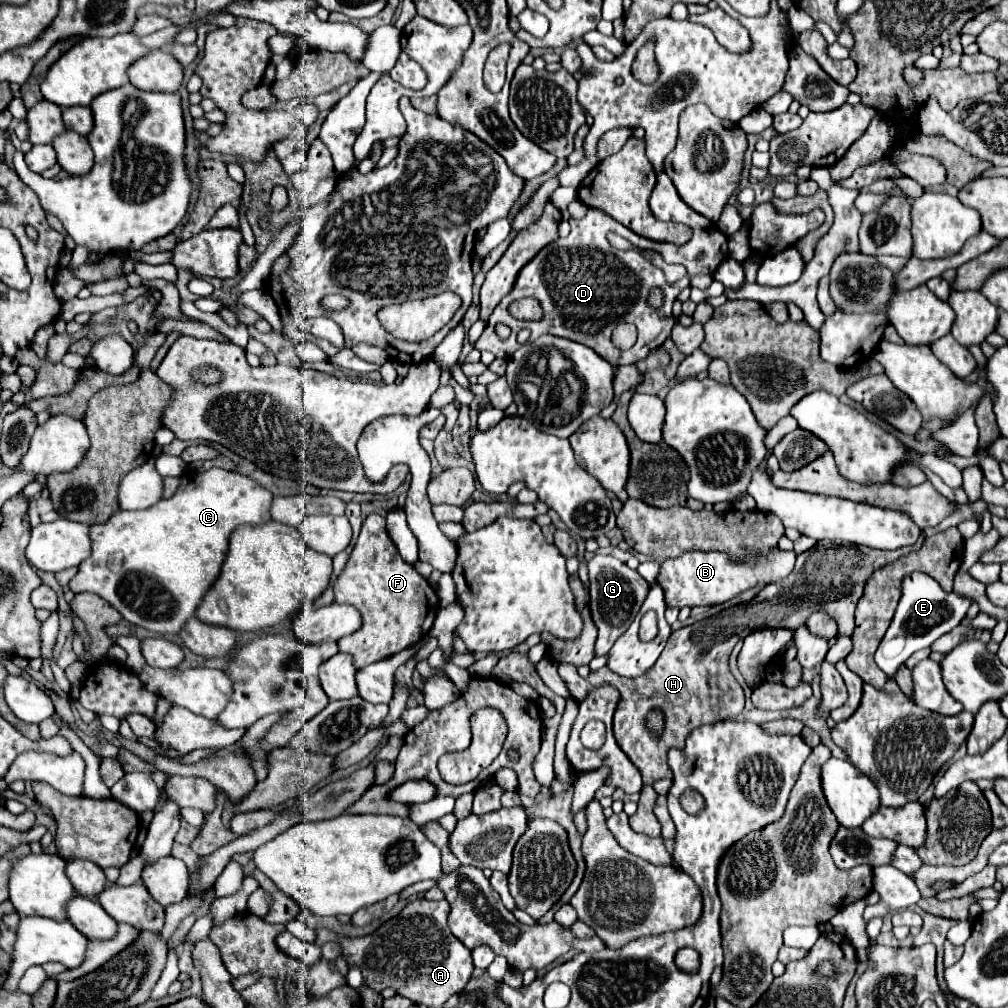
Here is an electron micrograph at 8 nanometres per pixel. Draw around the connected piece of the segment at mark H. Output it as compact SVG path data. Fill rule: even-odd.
M920 536L916 546L900 548L894 552L874 550L866 546L856 546L848 542L820 540L814 548L798 554L794 570L778 584L766 584L756 598L746 604L722 610L716 616L700 620L696 624L678 628L672 632L664 652L656 664L636 680L616 676L608 668L590 672L588 678L580 678L576 666L560 664L558 674L570 690L570 698L582 702L592 688L600 684L612 684L620 692L620 702L614 714L614 738L632 764L640 770L644 784L652 784L658 778L672 778L666 764L666 752L670 748L684 746L686 736L704 724L722 722L736 718L744 710L744 690L728 670L730 650L738 640L762 628L792 628L808 620L812 612L828 612L838 622L838 632L850 636L854 630L854 608L864 594L864 584L872 572L894 562L896 558L918 550L924 536ZM650 710L662 710L664 730L660 736L652 736L646 726L646 714Z

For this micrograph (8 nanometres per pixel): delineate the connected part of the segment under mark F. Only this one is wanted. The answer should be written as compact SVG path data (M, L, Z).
M376 512L366 516L348 562L334 584L334 596L336 602L350 604L362 614L362 626L352 636L338 640L340 652L352 654L358 670L422 640L432 628L440 608L434 588L412 564L402 560L386 532L386 518Z

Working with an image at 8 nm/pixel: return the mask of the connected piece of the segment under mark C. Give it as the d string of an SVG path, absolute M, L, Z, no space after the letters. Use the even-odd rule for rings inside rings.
M222 468L186 472L180 476L180 486L172 498L160 500L146 510L114 512L108 522L90 528L92 554L80 564L78 574L70 580L70 590L74 594L94 592L102 596L134 626L148 628L156 634L178 634L186 620L196 612L210 584L218 578L232 530L240 524L268 522L270 504L272 492L238 472L228 472Z

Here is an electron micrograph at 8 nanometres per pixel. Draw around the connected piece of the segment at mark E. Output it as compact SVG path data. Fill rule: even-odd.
M912 572L910 576L906 576L896 616L876 650L876 664L880 666L880 670L884 670L892 678L898 666L904 664L912 652L920 648L928 648L936 638L950 632L954 626L958 626L964 620L970 602L972 600L962 598L956 592L950 592L950 594L944 592L938 586L938 582L924 572Z

